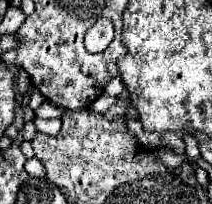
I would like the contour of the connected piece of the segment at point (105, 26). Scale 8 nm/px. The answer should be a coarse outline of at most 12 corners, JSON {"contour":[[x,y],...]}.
{"contour":[[99,18],[85,34],[90,53],[100,53],[113,40],[113,24]]}

